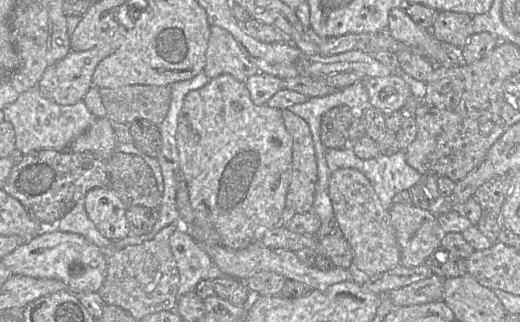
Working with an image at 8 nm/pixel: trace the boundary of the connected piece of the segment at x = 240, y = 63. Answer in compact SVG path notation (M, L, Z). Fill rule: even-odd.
M219 26L210 27L205 55L206 64L203 72L209 80L222 74L229 74L236 80L245 82L248 77L259 72L231 33Z

